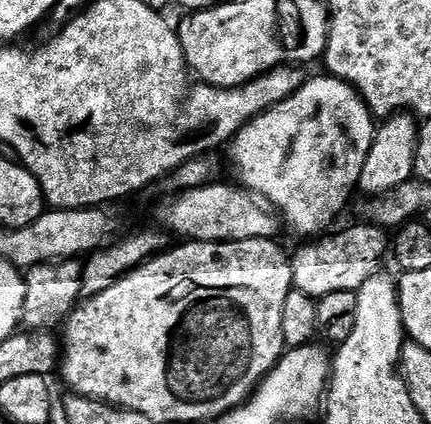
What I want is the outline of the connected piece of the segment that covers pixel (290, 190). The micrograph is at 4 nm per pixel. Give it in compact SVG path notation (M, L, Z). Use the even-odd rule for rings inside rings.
M323 75L324 77L316 77L313 79L305 80L304 85L294 95L290 95L282 103L278 103L274 108L268 110L267 113L261 113L259 117L249 121L230 142L230 150L232 149L232 165L236 168L236 173L239 184L243 188L261 196L273 210L296 233L301 233L304 239L316 239L321 235L327 234L333 228L332 224L336 221L336 216L343 211L348 205L348 200L352 197L352 192L357 192L360 184L360 176L362 175L362 167L366 163L366 155L370 155L370 147L372 141L376 137L378 128L377 122L372 116L372 112L368 110L368 104L364 102L364 98L356 92L353 86L349 85L347 81L340 81L334 76Z

